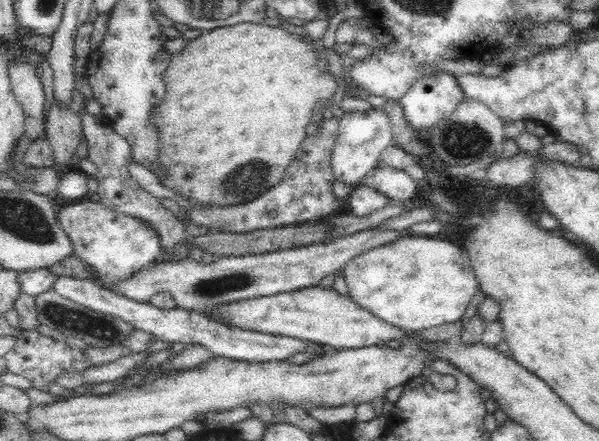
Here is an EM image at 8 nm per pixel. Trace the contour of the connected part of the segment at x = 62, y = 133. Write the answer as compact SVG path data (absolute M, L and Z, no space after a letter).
M55 102L48 111L45 131L54 153L53 166L65 171L73 169L72 158L83 138L81 116L68 106L59 106L59 102Z

